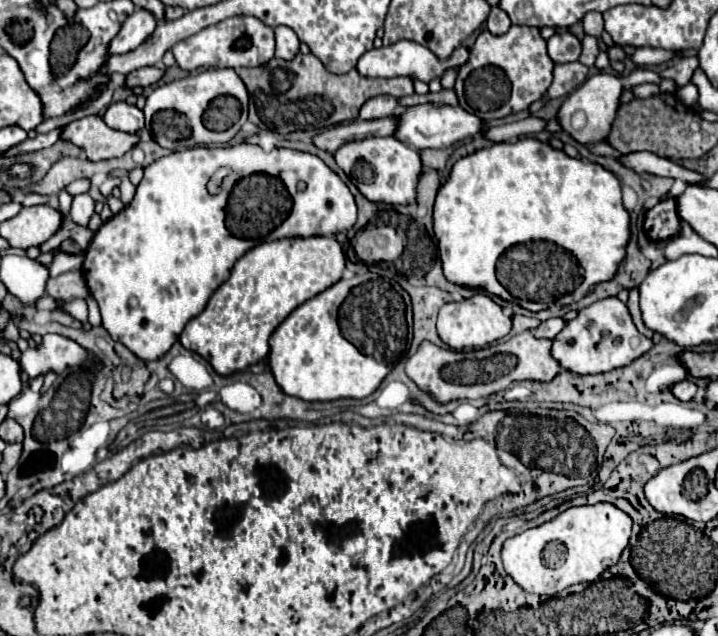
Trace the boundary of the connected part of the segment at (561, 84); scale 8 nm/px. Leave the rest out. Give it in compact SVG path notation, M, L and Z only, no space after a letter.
M578 61L572 63L558 63L554 67L554 79L552 85L548 87L548 91L542 97L542 105L546 105L550 99L556 97L566 97L568 93L572 93L576 87L580 87L586 77L588 77L590 69Z

